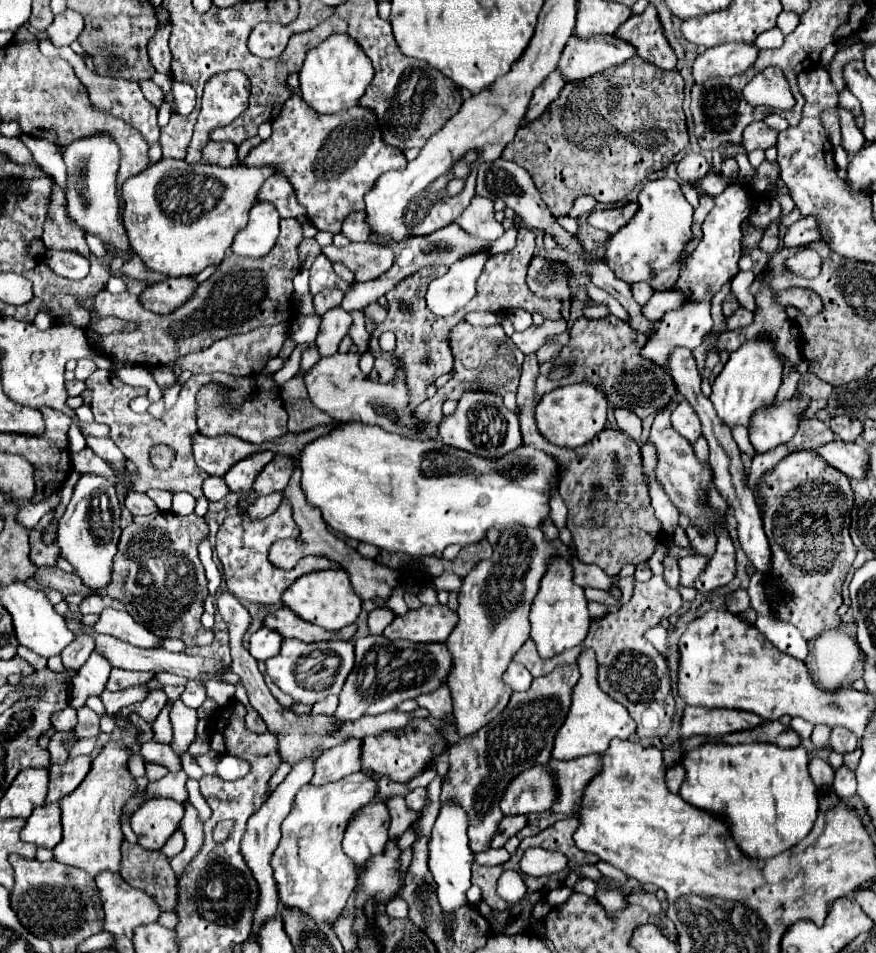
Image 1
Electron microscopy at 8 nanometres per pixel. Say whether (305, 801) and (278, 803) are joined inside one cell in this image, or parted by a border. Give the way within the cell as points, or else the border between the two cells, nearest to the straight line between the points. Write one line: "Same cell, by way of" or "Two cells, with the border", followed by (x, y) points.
Two cells, with the border (276, 883), (270, 860), (281, 838), (282, 822), (290, 814), (296, 794), (306, 784), (311, 783)

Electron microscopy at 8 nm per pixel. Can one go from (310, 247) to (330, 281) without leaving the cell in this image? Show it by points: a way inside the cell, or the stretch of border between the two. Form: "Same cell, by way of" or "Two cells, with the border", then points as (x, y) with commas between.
Two cells, with the border (309, 270), (310, 266), (312, 265), (312, 262), (314, 262), (314, 260), (316, 259), (316, 256), (319, 256), (322, 252)

